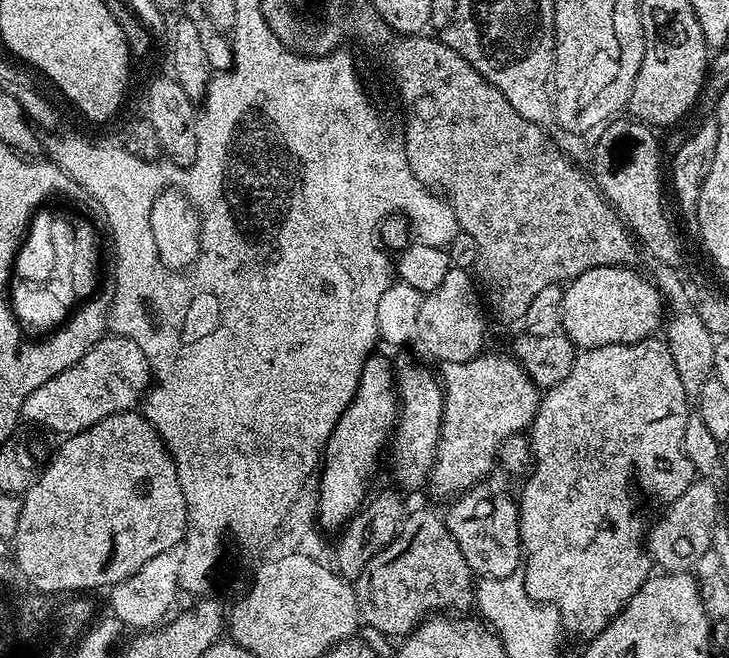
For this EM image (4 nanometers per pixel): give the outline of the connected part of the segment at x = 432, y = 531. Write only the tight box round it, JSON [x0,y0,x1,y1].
[354,512,474,638]

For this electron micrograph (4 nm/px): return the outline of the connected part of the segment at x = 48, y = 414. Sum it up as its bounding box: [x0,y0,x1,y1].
[20,334,149,438]

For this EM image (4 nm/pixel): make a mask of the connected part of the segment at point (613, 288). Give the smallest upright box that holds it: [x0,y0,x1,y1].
[560,266,666,349]

